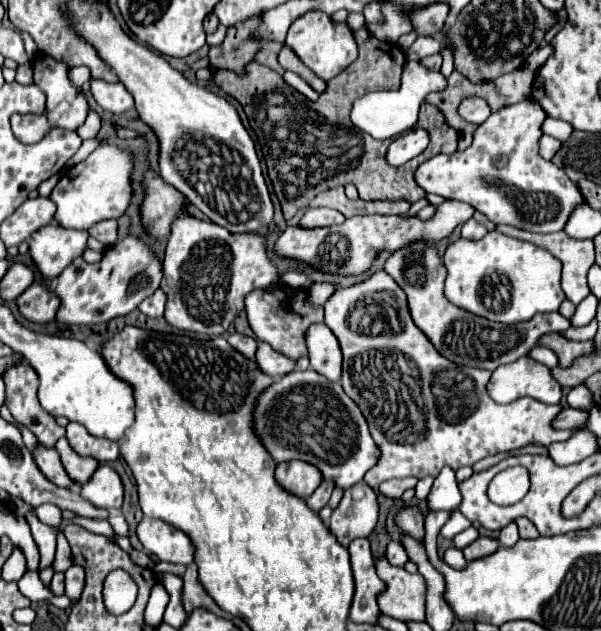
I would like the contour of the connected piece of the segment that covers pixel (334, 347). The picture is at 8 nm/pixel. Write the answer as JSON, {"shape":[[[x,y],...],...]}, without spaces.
{"shape":[[[311,324],[307,330],[307,350],[311,368],[331,382],[341,380],[341,348],[327,324]]]}

